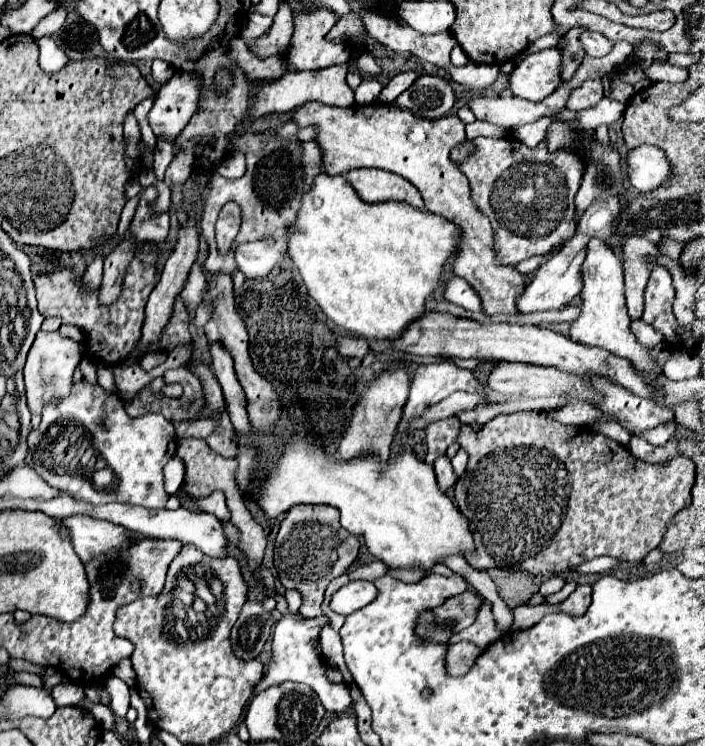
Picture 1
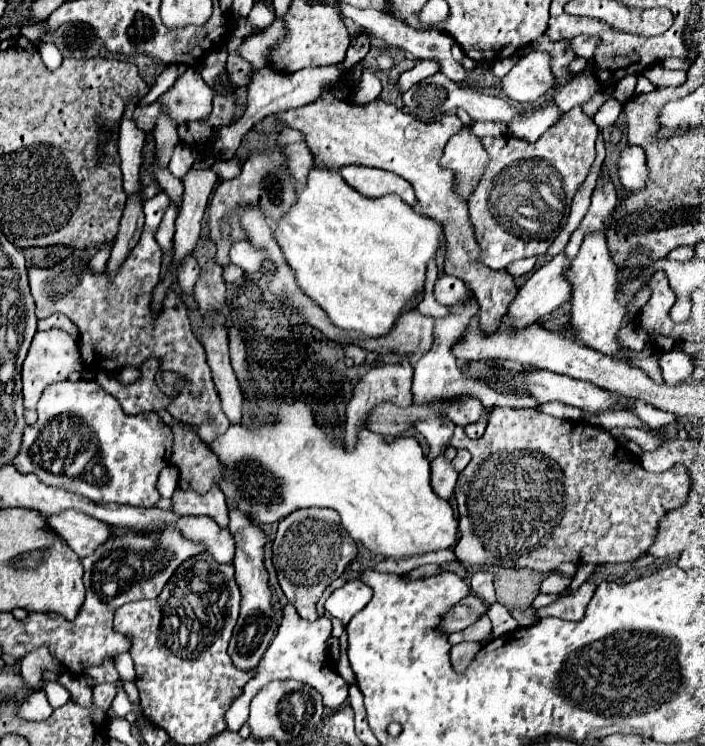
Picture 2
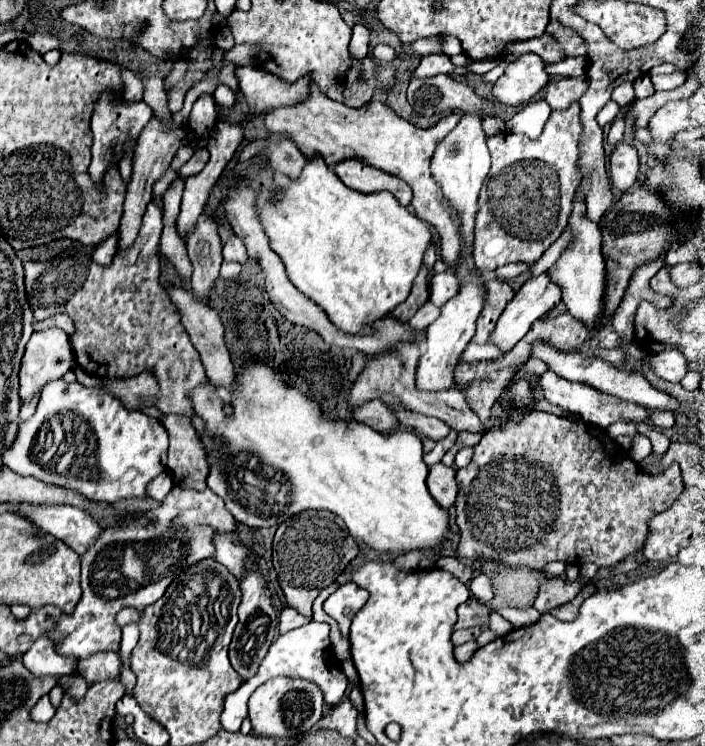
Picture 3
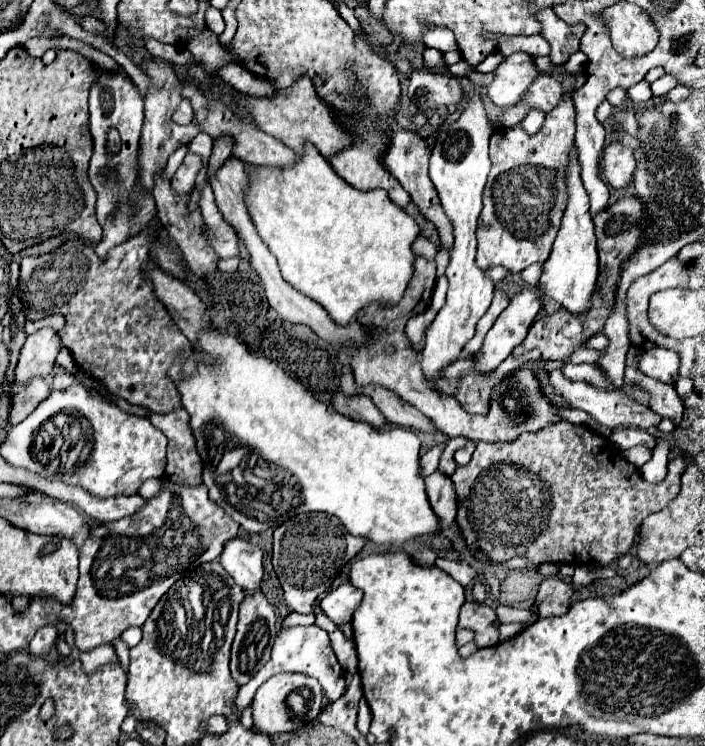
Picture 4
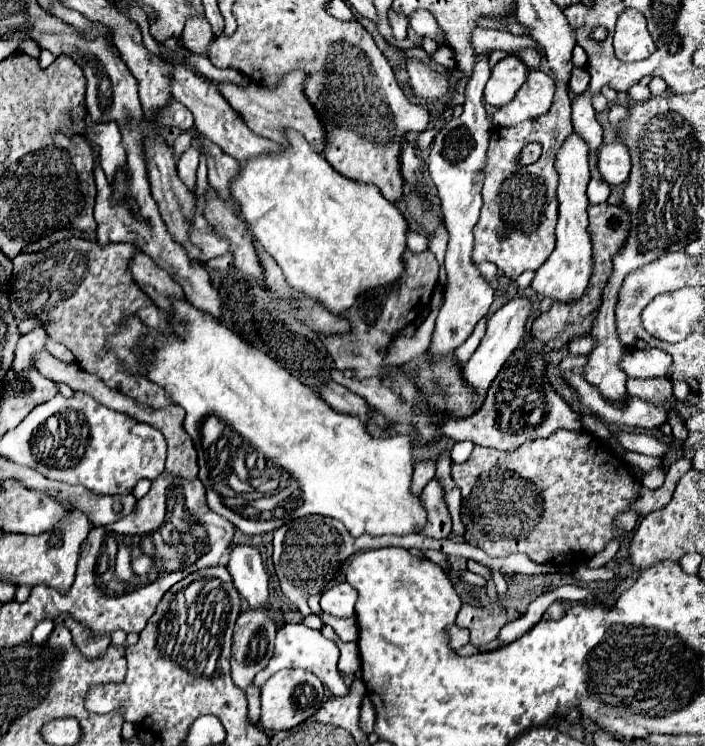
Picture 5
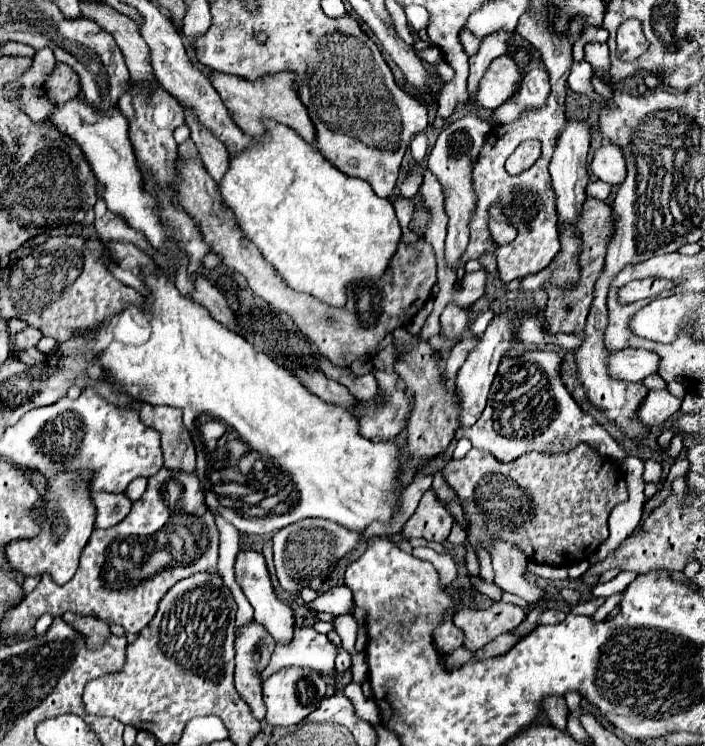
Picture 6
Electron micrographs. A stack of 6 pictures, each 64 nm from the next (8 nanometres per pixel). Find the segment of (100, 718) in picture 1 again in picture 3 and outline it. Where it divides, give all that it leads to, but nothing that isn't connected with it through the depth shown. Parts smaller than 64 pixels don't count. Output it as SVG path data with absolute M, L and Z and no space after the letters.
M77 671L70 675L60 676L59 684L77 700L82 699L88 690L88 683Z

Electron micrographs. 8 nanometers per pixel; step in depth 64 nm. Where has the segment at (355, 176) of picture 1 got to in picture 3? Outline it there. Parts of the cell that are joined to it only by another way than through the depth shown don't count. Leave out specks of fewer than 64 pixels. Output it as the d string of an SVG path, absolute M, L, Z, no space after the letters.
M344 160L334 166L334 172L340 176L340 180L346 186L352 186L354 190L362 194L374 194L374 192L388 190L400 200L402 206L410 206L412 202L412 190L404 180L392 174L386 174L382 170L376 170L368 164L362 164L360 160Z

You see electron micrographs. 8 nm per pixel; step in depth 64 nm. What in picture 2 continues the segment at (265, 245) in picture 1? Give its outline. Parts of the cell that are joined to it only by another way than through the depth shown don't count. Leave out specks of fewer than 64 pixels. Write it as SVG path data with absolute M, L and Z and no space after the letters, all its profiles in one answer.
M236 242L230 250L230 260L232 264L240 266L248 274L256 274L262 270L266 262L266 252L264 248L258 248L250 242Z

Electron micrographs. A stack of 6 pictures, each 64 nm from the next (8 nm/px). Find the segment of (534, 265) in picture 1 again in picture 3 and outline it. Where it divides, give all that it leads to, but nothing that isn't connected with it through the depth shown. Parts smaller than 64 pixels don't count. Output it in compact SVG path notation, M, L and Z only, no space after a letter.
M508 264L508 266L502 266L500 270L496 270L496 276L504 278L504 280L510 280L510 278L516 278L516 276L524 274L528 268L530 268L530 264Z

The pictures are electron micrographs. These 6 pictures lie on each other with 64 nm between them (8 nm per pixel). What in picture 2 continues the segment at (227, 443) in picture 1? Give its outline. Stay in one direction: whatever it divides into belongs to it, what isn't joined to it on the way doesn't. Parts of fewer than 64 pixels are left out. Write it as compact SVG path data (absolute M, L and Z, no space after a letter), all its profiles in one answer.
M158 190L158 194L144 202L146 224L138 246L128 254L120 272L114 278L108 274L94 274L88 266L82 266L82 258L86 252L72 252L66 260L62 260L54 268L30 268L30 290L36 300L36 316L48 318L50 314L66 314L80 330L80 354L86 368L94 372L116 372L124 366L140 366L146 358L156 356L162 360L160 370L176 370L190 384L180 388L180 396L168 406L168 412L182 422L196 424L198 436L212 444L216 436L224 434L230 426L228 416L222 412L220 396L214 388L212 372L206 364L204 348L196 342L196 336L190 328L190 318L180 294L168 294L164 302L162 314L158 320L150 314L150 296L154 286L160 280L160 262L162 248L154 240L154 232L170 204L166 190Z

